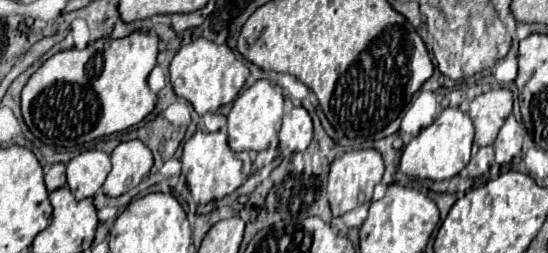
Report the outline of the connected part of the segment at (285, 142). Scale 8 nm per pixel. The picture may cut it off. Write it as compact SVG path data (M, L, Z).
M298 106L284 114L282 128L280 128L280 146L288 148L290 152L302 152L308 148L312 140L312 118L308 112Z

